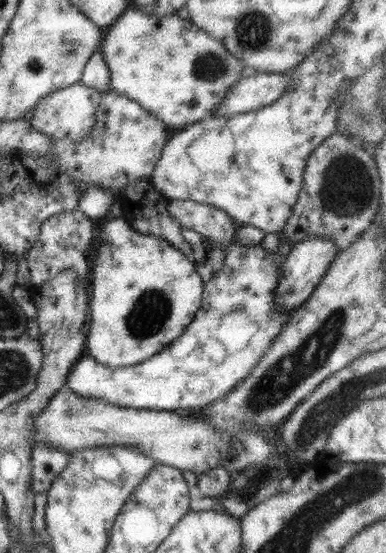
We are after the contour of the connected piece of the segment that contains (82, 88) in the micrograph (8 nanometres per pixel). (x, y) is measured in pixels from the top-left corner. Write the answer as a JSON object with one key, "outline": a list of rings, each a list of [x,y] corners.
{"outline":[[[76,83],[72,86],[56,90],[56,92],[42,98],[40,104],[34,108],[30,124],[38,132],[47,134],[52,139],[70,137],[75,141],[85,139],[95,123],[96,111],[100,110],[100,100],[103,93],[84,84]]]}

